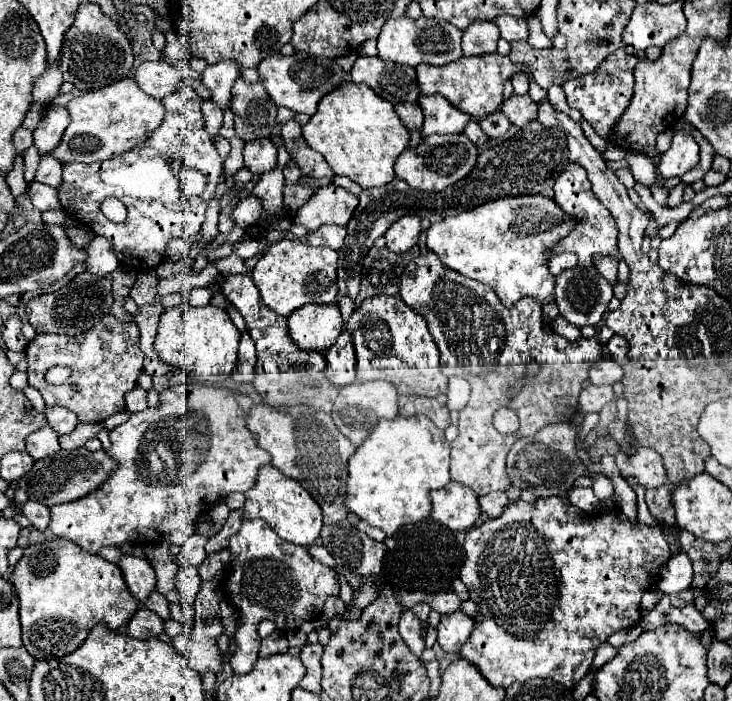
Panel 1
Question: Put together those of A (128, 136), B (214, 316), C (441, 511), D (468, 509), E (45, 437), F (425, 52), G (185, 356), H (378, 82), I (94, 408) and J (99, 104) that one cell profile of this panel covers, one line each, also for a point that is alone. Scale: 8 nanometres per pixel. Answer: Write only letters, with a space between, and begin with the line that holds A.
A J
B G
C D
E
F
H
I

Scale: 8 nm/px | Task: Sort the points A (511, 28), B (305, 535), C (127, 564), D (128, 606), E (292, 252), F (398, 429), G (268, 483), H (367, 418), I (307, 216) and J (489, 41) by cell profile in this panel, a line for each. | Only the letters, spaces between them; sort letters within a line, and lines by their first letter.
A
B G
C
D
E
F
H
I
J

